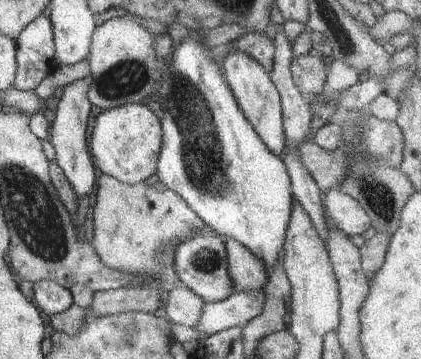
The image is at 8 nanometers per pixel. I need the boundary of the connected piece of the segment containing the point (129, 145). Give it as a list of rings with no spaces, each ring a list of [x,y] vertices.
[[[146,102],[128,103],[104,110],[94,122],[90,150],[94,164],[104,174],[122,183],[138,184],[156,172],[163,130],[161,120]]]

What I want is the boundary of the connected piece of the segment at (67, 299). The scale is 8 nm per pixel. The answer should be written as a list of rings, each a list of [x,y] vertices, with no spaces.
[[[38,281],[33,283],[34,302],[38,304],[42,312],[52,316],[66,312],[74,301],[71,292],[67,288],[62,288],[55,282]]]

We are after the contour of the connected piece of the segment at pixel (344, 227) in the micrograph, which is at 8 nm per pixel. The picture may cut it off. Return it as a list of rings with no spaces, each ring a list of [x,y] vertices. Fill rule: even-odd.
[[[340,189],[327,190],[323,195],[325,213],[346,236],[360,236],[370,228],[369,216],[351,196]]]

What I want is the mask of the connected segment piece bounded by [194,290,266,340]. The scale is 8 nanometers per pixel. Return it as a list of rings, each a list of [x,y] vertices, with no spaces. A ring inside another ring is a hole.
[[[263,290],[237,292],[215,303],[205,303],[198,330],[200,339],[212,336],[230,327],[242,327],[249,320],[256,318],[265,305],[266,294]]]

